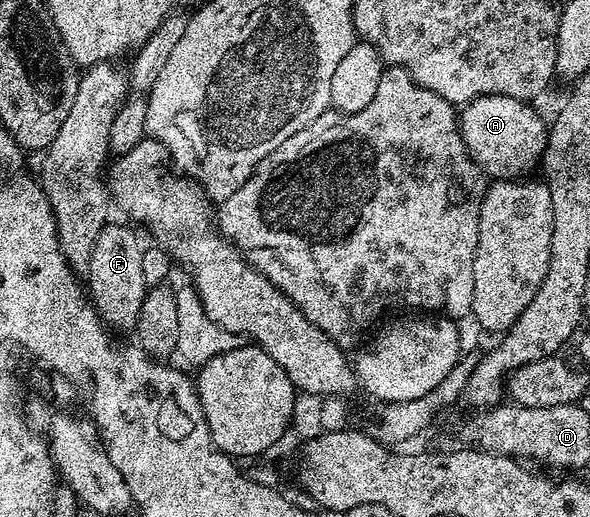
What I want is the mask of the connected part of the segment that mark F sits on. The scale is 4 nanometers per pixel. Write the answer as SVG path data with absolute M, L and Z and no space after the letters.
M115 223L106 225L101 235L97 235L97 243L93 243L93 259L89 259L85 274L85 289L108 330L136 328L142 301L149 290L141 275L143 250L133 230Z

